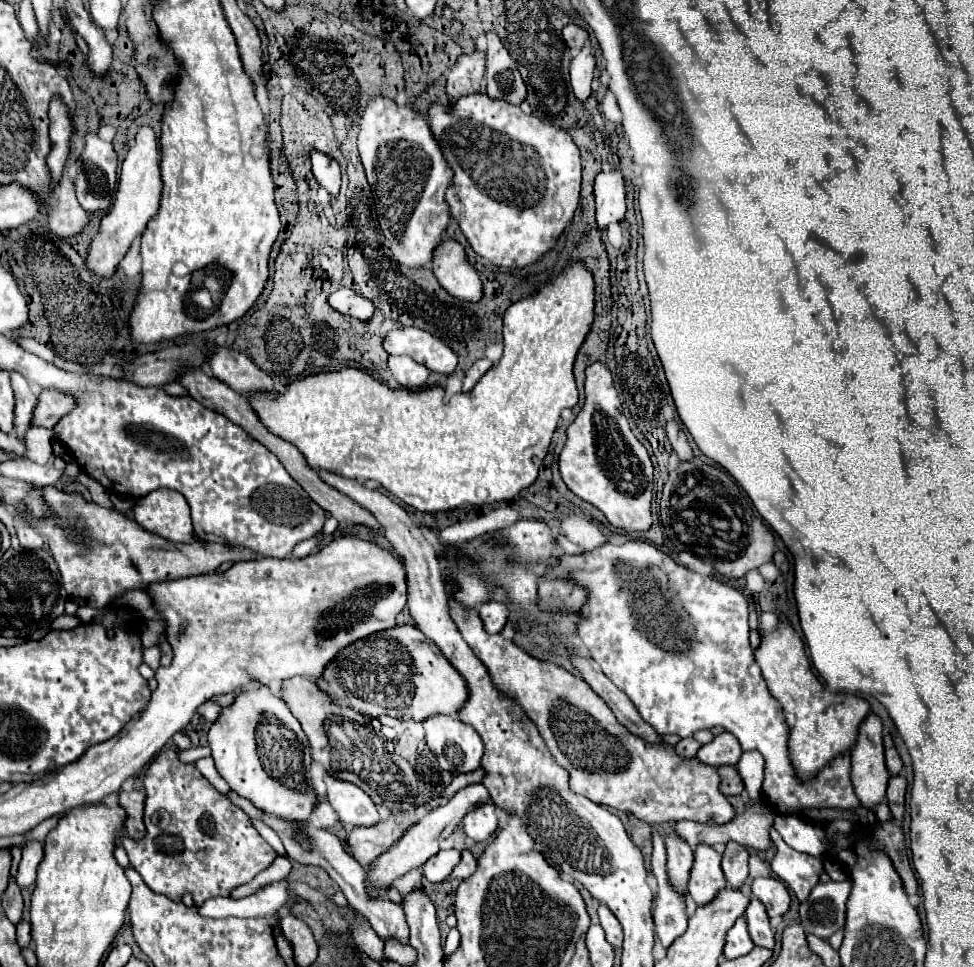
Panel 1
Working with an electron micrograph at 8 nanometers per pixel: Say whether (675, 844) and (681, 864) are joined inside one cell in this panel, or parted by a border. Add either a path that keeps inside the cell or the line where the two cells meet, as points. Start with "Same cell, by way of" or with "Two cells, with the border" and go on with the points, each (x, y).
Same cell, by way of (678, 854), (683, 863)

